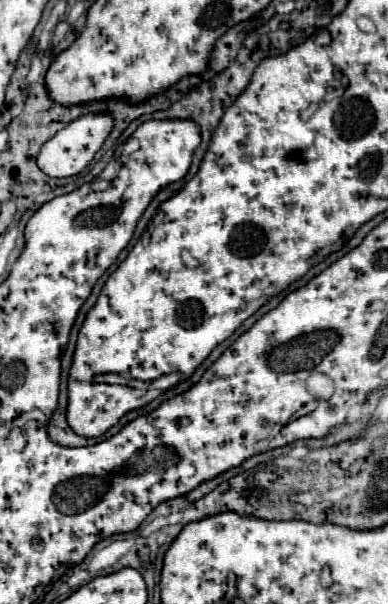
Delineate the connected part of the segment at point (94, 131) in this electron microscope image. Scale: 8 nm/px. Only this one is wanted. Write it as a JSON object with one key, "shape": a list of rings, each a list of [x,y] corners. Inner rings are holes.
{"shape":[[[108,112],[102,114],[86,114],[86,116],[78,116],[76,120],[72,120],[70,124],[66,124],[62,130],[58,130],[40,150],[38,154],[38,168],[52,176],[52,178],[60,178],[60,176],[76,176],[80,174],[90,160],[94,158],[94,154],[102,148],[102,144],[106,142],[110,130],[114,128],[114,118]]]}

